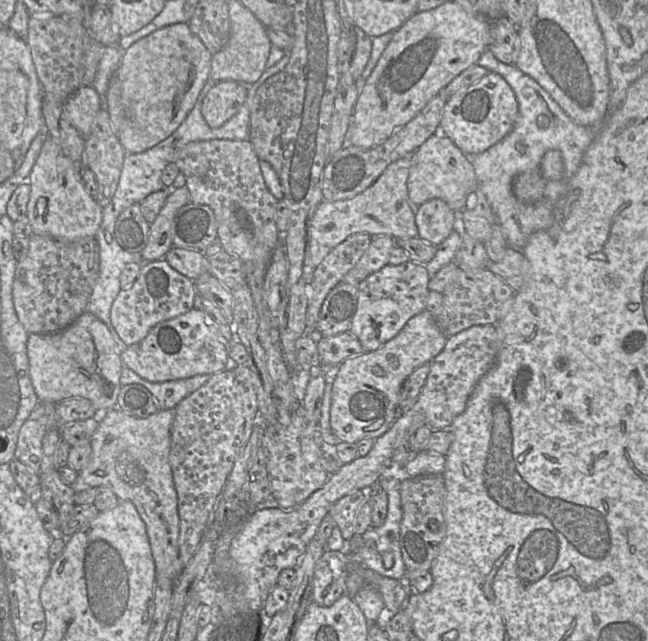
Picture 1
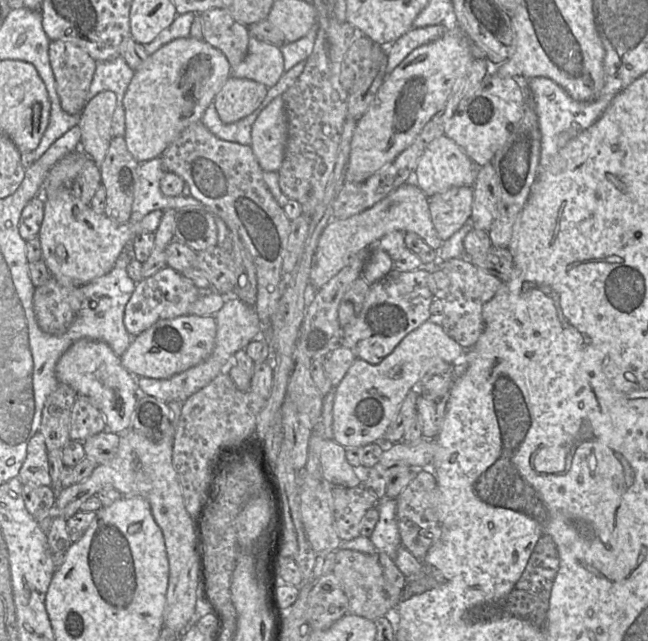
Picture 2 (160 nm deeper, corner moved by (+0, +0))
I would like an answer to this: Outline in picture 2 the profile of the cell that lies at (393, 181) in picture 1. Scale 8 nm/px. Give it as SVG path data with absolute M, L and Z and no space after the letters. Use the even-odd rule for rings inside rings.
M414 182L400 186L361 213L344 220L332 219L319 238L309 282L318 290L344 268L353 257L357 254L369 254L384 235L393 231L414 232L435 251L438 251L443 244L431 221L428 197Z

